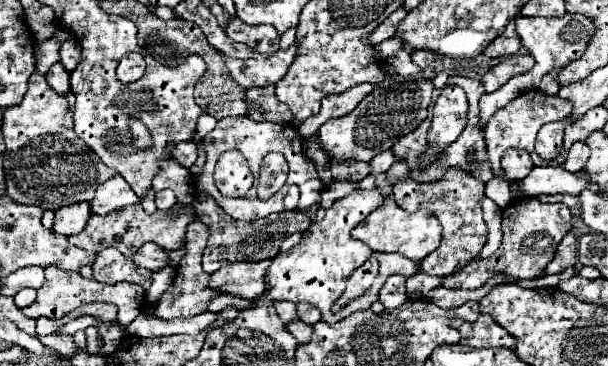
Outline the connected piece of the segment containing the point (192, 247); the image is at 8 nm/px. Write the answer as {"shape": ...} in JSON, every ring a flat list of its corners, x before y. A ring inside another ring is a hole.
{"shape":[[193,221,187,227,187,243,185,243,185,257,181,259,179,267,177,267,177,275,175,275,175,283,173,287,161,297,159,302,155,305,154,316,162,320,168,321,172,319,179,319,179,317,191,317,197,313,203,313,209,305,209,301,219,295,219,293,211,293,209,287,209,275,201,269,201,255,203,249,207,245,207,237,209,237,209,229,203,221]]}

